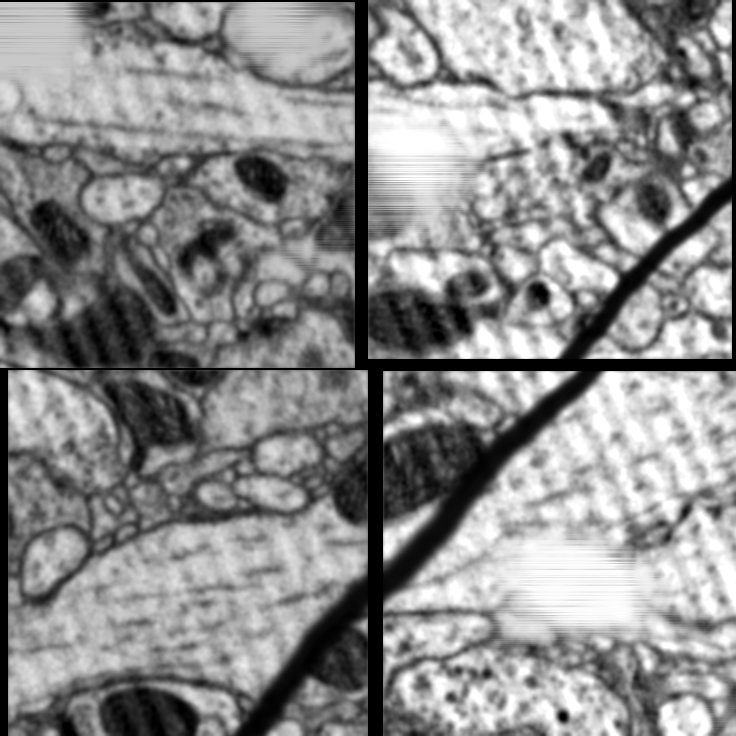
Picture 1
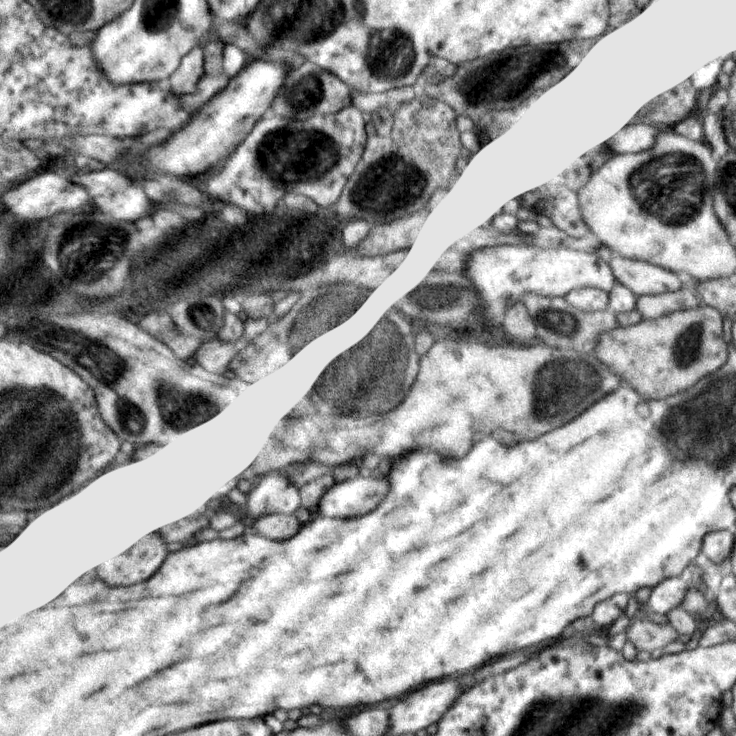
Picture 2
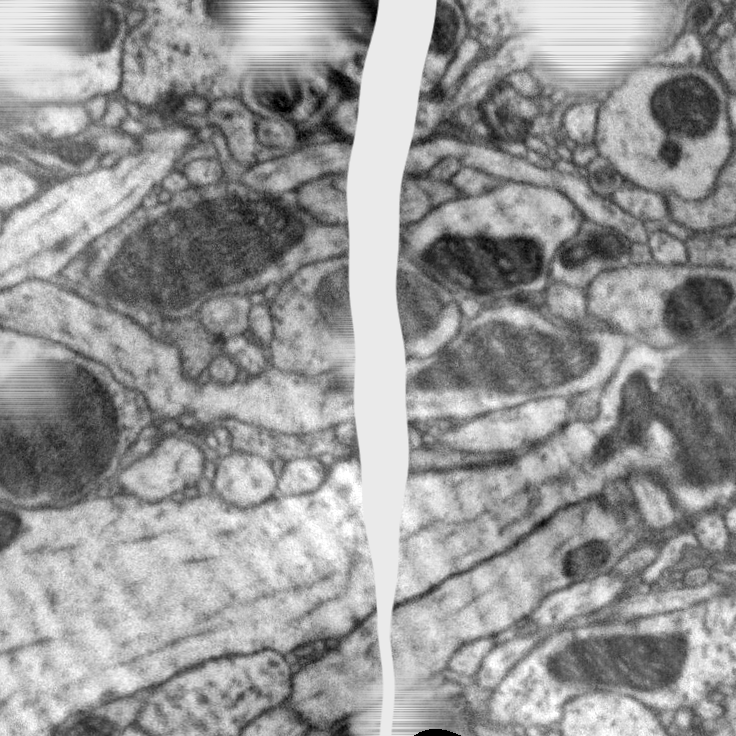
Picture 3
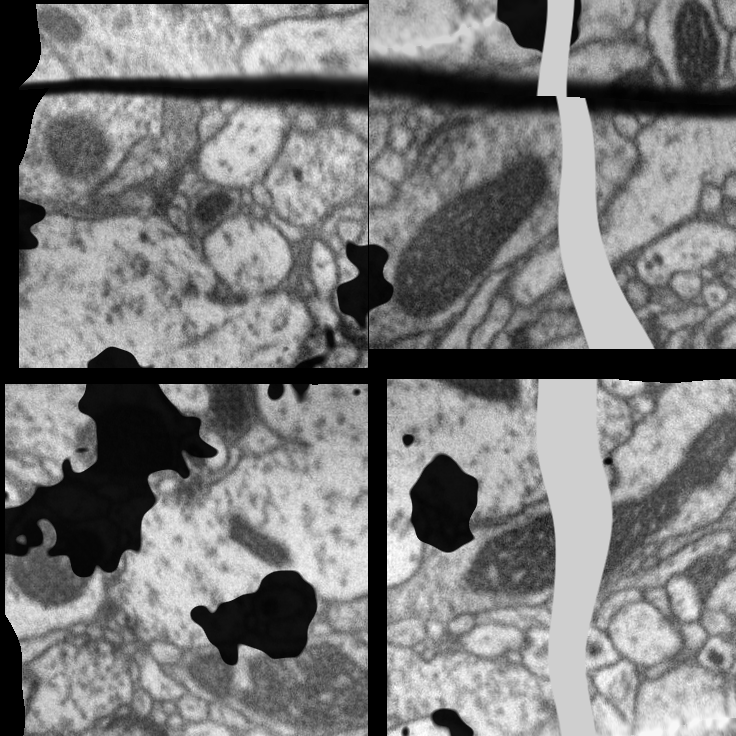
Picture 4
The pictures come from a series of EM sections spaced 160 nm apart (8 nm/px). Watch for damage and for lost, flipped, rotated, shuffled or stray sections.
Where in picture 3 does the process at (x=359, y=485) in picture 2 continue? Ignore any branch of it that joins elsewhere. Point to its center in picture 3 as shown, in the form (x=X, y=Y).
(x=519, y=428)

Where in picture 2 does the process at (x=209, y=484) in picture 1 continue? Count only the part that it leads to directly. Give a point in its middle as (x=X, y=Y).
(x=276, y=527)

